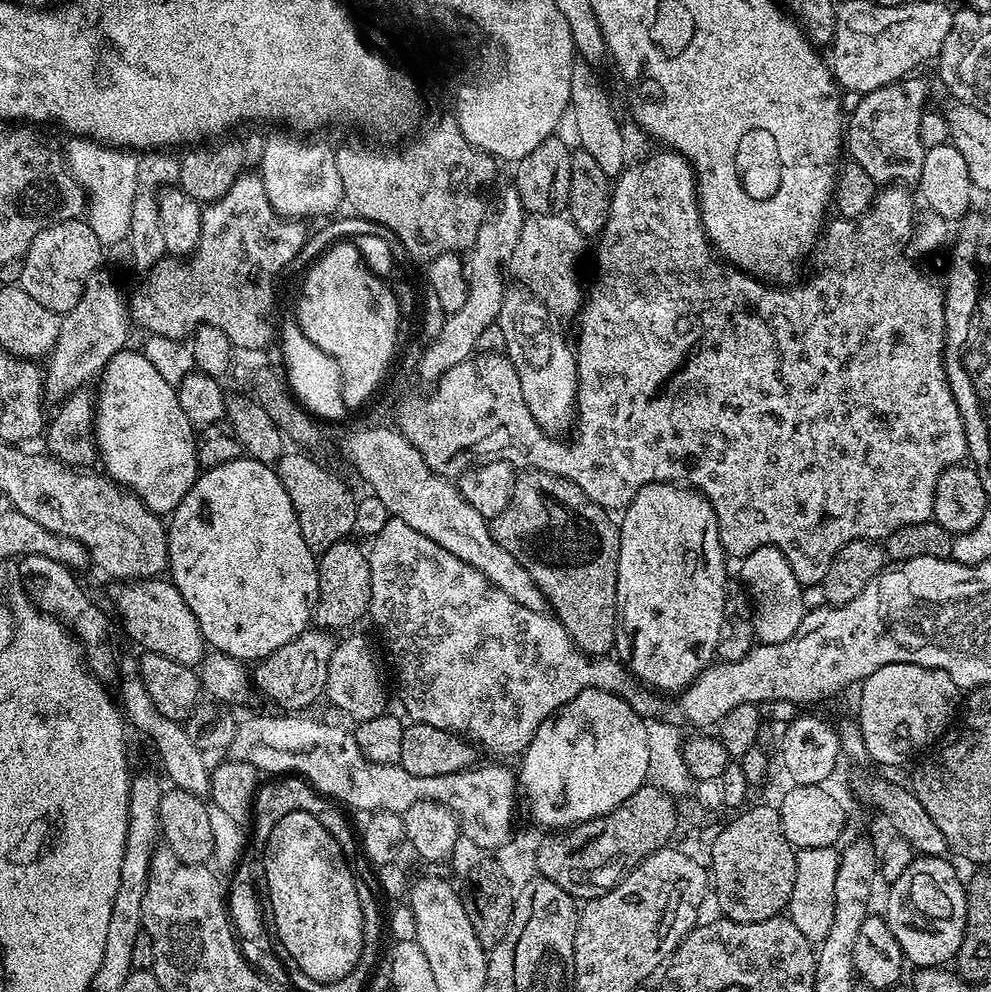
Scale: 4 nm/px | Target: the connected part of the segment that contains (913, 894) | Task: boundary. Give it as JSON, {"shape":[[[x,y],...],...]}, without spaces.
{"shape":[[[917,855],[912,865],[898,878],[888,891],[888,912],[886,919],[894,938],[898,938],[898,946],[904,951],[905,961],[909,965],[916,964],[917,969],[935,968],[944,966],[955,957],[956,951],[962,946],[964,927],[968,917],[968,903],[964,893],[966,884],[956,873],[956,868],[951,864],[951,859],[943,856],[922,856]]]}

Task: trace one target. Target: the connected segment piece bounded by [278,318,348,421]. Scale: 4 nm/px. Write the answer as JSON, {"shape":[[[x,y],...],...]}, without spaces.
{"shape":[[[288,318],[278,326],[278,340],[282,342],[284,376],[292,395],[304,405],[313,417],[324,420],[340,420],[348,414],[342,402],[341,372],[338,364],[325,351],[318,349],[304,334],[294,318]]]}

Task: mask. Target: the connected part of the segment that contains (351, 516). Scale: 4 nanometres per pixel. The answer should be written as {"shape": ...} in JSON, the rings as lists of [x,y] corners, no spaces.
{"shape":[[[285,451],[274,467],[276,477],[282,482],[286,494],[290,494],[290,502],[294,506],[302,538],[306,538],[306,546],[310,546],[312,553],[319,554],[339,540],[349,539],[353,535],[357,497],[352,496],[351,490],[334,473],[327,472],[318,461],[311,460],[304,452],[307,451]]]}

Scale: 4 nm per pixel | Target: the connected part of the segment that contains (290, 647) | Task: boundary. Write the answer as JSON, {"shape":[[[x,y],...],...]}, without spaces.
{"shape":[[[309,630],[303,632],[298,638],[286,642],[278,650],[255,665],[254,684],[260,687],[260,692],[268,700],[277,704],[277,709],[288,714],[300,714],[316,699],[325,695],[327,686],[328,667],[331,656],[335,652],[337,641],[332,640],[333,633],[328,630]]]}

